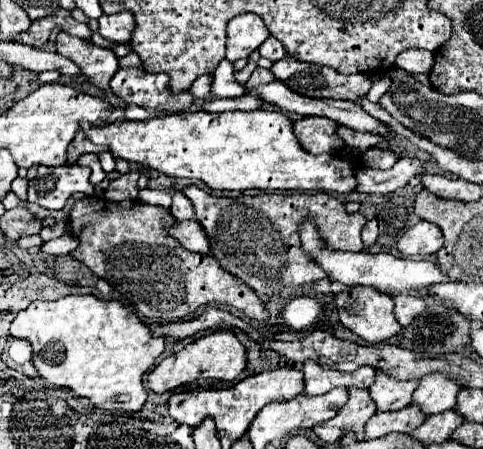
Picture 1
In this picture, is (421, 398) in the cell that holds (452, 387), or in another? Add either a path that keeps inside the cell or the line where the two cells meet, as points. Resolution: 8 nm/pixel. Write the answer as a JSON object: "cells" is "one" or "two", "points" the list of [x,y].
{"cells":"one","points":[[434,386]]}

